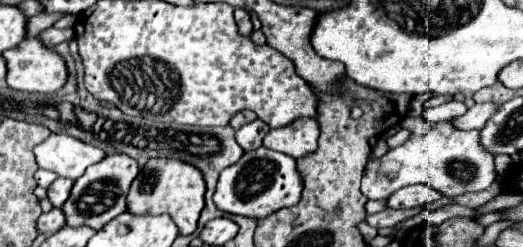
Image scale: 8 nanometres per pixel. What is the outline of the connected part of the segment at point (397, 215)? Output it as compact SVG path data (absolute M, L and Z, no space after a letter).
M386 208L378 214L366 216L366 222L374 228L392 228L392 226L400 224L402 220L416 216L418 212L422 212L422 208L410 208L410 210L390 210L390 208Z

